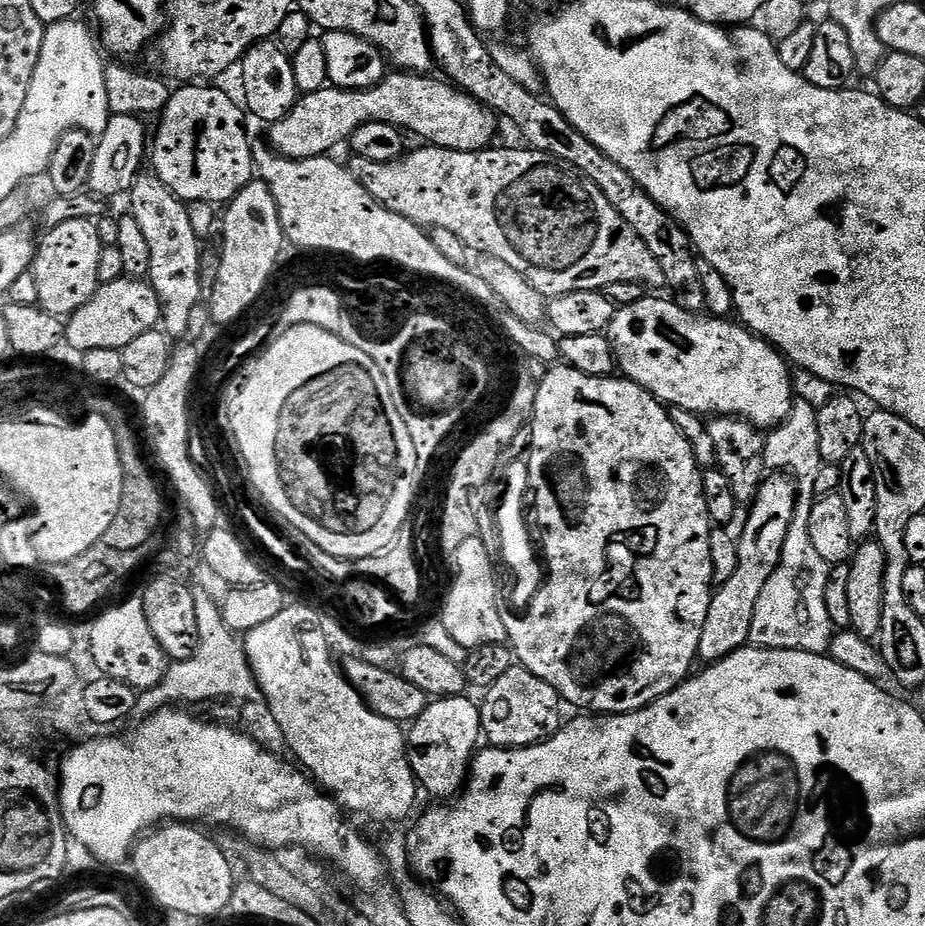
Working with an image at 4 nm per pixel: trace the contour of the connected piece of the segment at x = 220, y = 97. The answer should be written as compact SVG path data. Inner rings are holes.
M180 86L171 93L169 104L158 116L160 125L156 132L154 128L150 164L153 164L151 167L156 176L178 199L185 202L205 200L208 204L224 206L254 179L253 141L248 140L248 132L244 129L245 109L239 103L236 105L222 89L212 87L216 86Z

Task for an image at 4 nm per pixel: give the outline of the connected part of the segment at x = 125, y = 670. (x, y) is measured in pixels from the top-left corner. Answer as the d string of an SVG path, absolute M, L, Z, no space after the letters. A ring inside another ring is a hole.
M143 599L124 600L117 608L102 613L92 624L88 644L92 647L92 660L97 668L95 671L101 676L126 682L131 688L143 690L158 686L168 672L168 655L146 620Z

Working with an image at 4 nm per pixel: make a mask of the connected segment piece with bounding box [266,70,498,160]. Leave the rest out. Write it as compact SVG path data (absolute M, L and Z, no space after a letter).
M396 70L385 75L384 79L375 88L361 88L349 90L347 88L324 87L314 93L303 93L297 99L295 106L290 110L286 118L274 122L268 129L267 143L275 148L281 156L291 160L305 160L306 158L318 158L327 156L332 146L343 140L351 141L352 135L362 126L370 122L382 122L401 130L413 132L421 136L425 145L446 150L458 150L459 152L482 152L486 148L493 147L496 136L496 122L498 116L485 104L480 104L467 92L460 91L455 84L447 79L435 80L432 74L417 74Z

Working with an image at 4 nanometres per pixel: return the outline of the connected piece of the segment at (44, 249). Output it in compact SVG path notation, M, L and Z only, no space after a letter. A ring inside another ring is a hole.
M95 219L62 222L62 226L54 226L43 234L44 241L39 241L30 269L38 281L39 307L52 316L67 318L86 306L100 287L98 254L102 254L104 245L98 238Z

